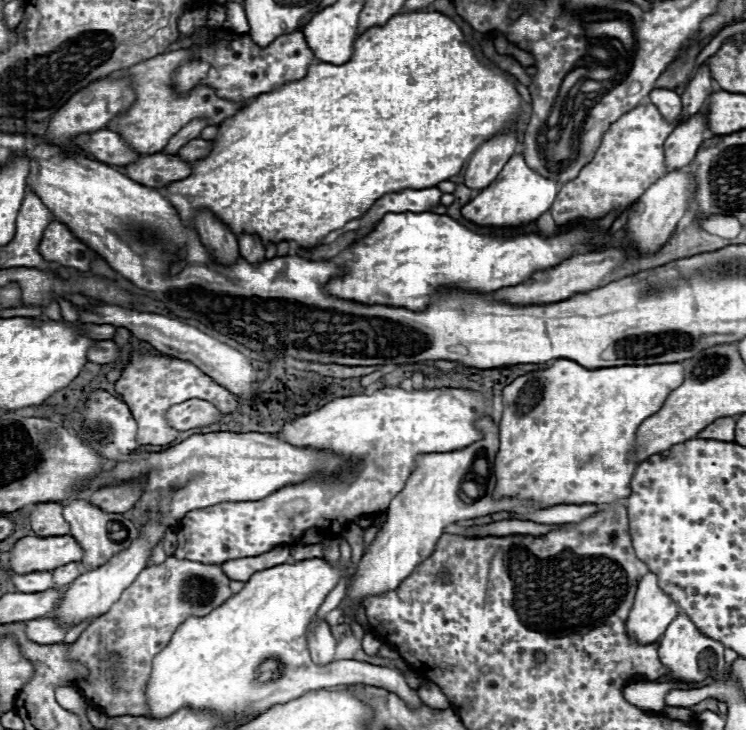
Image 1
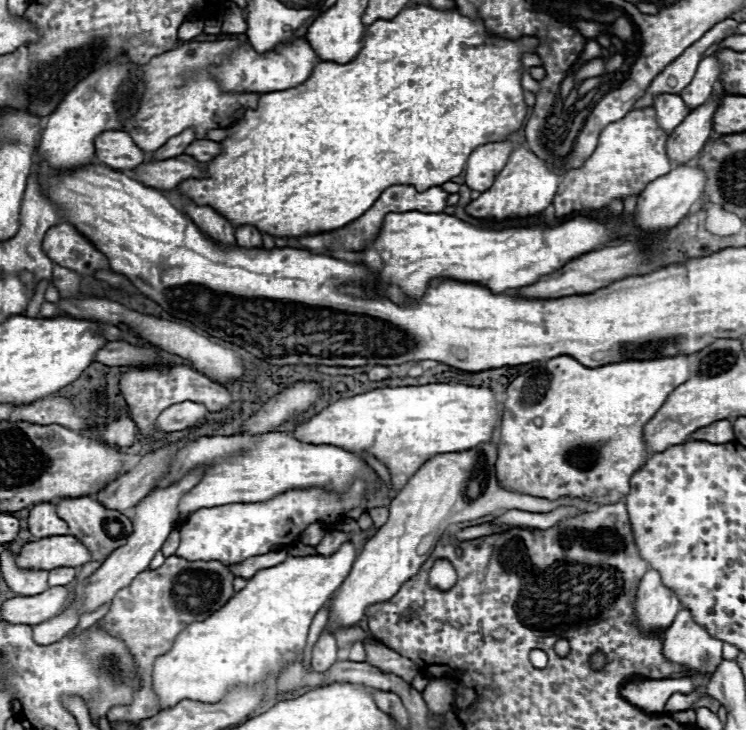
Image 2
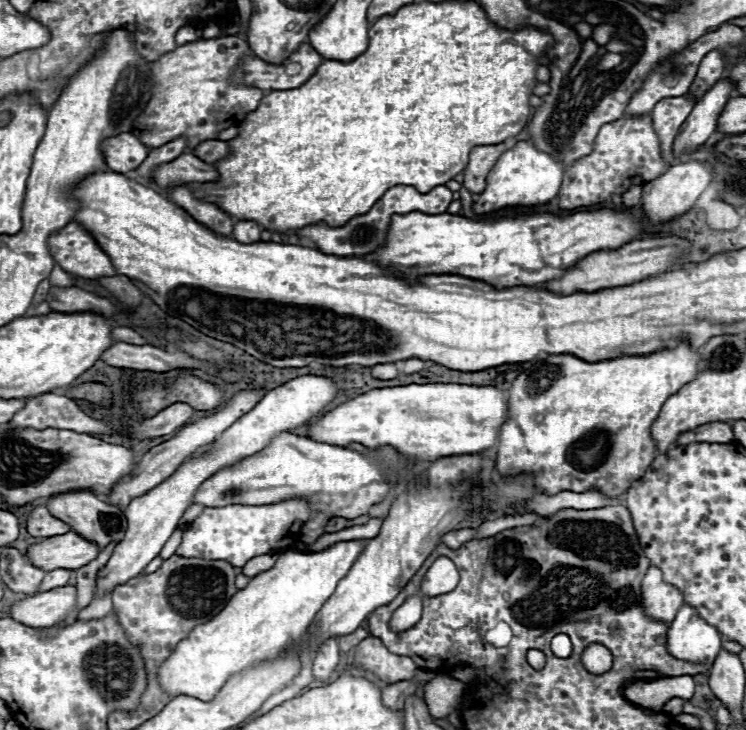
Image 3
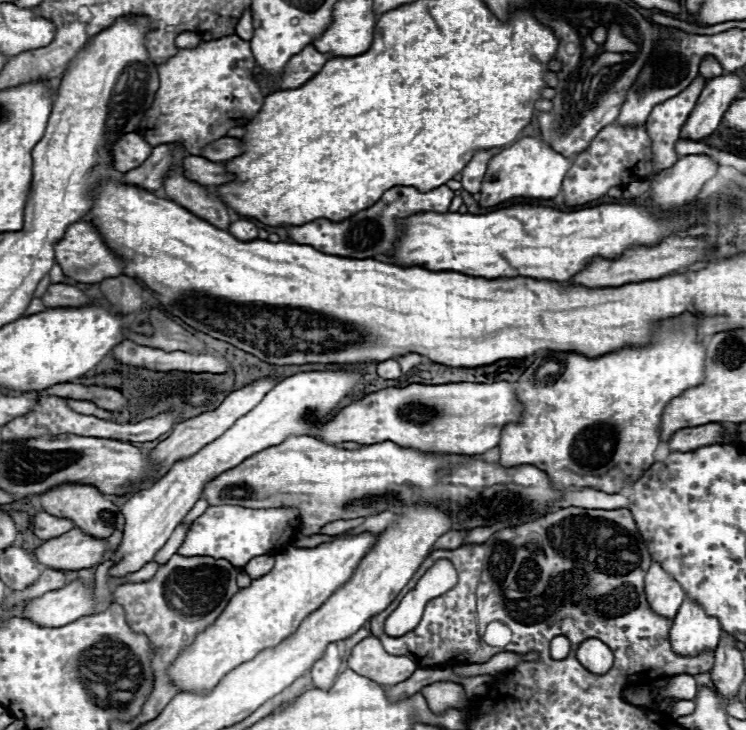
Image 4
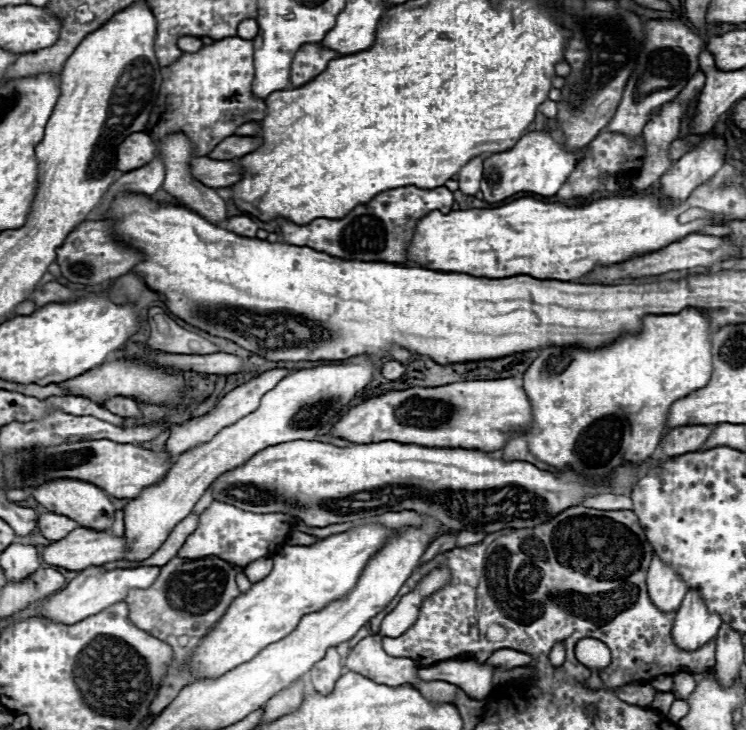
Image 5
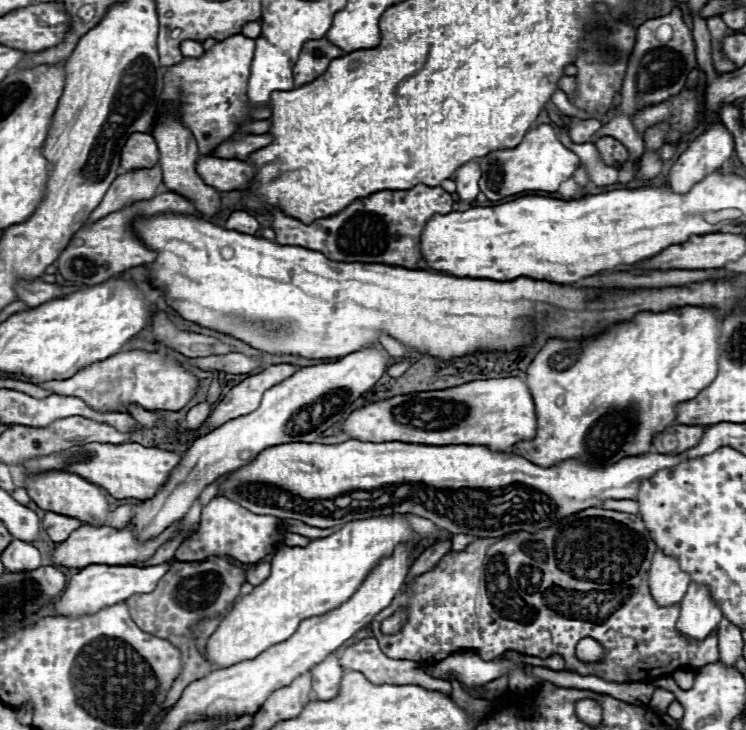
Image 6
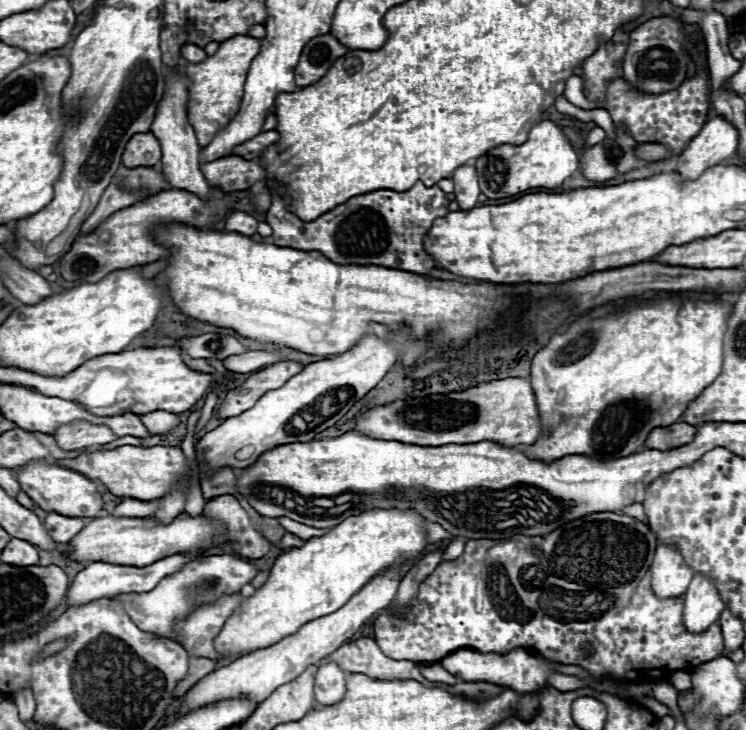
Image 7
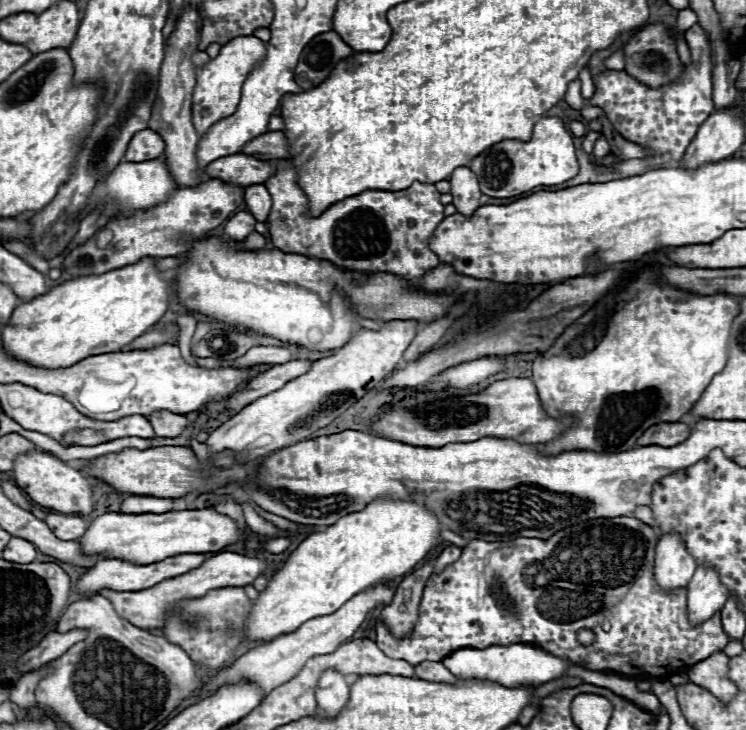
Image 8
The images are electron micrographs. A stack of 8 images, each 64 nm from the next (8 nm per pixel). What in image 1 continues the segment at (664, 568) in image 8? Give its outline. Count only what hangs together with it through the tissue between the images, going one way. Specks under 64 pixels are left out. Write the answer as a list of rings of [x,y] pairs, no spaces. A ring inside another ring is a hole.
[[[648,572],[636,592],[636,600],[626,622],[630,636],[642,644],[656,642],[668,624],[678,616],[678,604],[658,586],[654,572]]]

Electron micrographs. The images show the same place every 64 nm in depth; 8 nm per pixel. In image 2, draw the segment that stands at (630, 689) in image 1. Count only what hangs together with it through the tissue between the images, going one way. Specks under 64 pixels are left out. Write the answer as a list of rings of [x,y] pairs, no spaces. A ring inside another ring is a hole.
[[[690,676],[642,680],[626,684],[624,698],[646,712],[664,712],[664,704],[672,694],[690,694],[694,690]]]

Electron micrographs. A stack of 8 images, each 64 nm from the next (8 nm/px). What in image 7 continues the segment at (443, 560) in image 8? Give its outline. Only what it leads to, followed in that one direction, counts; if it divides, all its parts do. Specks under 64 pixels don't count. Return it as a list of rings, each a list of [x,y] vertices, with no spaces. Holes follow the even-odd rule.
[[[456,538],[450,542],[450,546],[444,550],[442,554],[442,560],[456,560],[458,556],[462,556],[464,552],[464,540],[462,538]]]

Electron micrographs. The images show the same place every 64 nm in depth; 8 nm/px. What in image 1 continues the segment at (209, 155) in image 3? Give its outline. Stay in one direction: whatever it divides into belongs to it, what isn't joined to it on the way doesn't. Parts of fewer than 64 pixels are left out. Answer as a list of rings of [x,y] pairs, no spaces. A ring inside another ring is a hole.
[[[196,138],[196,140],[190,140],[190,144],[182,146],[178,156],[182,156],[182,160],[190,160],[190,162],[196,162],[196,160],[202,160],[210,154],[212,150],[212,142],[210,140],[202,140],[202,138]]]

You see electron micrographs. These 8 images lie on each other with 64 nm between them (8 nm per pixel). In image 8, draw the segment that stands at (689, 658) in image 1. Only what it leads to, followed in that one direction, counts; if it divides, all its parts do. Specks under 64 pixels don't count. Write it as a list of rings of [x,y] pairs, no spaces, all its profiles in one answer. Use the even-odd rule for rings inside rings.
[[[698,566],[688,584],[688,616],[692,624],[702,624],[728,600],[728,588],[722,584],[714,566]]]

